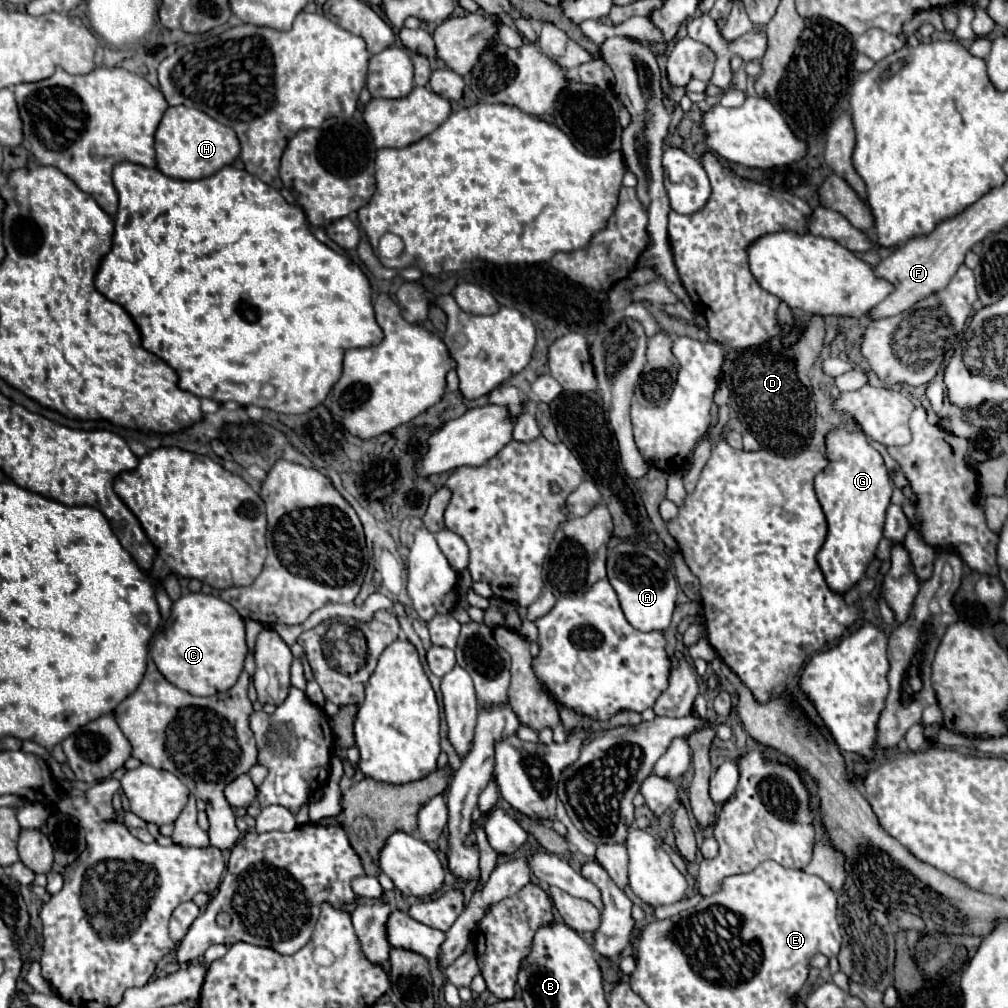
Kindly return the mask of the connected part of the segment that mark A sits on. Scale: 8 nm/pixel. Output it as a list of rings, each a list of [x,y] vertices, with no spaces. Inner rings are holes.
[[[618,540],[616,546],[608,550],[608,582],[612,584],[626,620],[640,632],[666,630],[672,620],[678,582],[668,568],[662,554],[648,548],[642,540]]]

